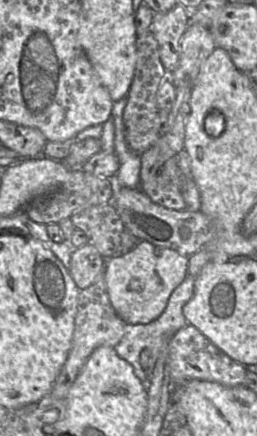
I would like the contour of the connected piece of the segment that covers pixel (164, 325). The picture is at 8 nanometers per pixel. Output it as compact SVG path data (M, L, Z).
M187 272L184 281L171 293L162 314L157 319L151 321L148 324L126 324L125 334L123 335L120 342L114 347L116 353L133 367L136 377L143 383L146 381L146 372L143 370L139 361L141 351L144 348L147 348L151 352L149 368L147 370L147 375L150 376L164 341L171 338L186 324L189 324L183 315L183 307L193 297L194 284L194 278L189 272Z

